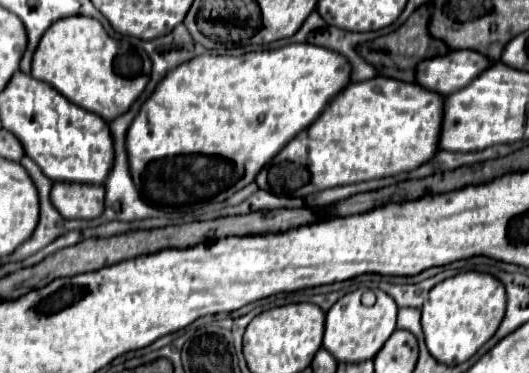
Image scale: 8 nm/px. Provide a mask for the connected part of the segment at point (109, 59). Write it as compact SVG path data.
M69 16L53 24L41 38L35 56L31 76L51 84L57 92L67 96L73 104L99 114L103 120L111 122L125 114L131 104L143 94L151 78L151 60L145 54L143 66L133 66L135 72L123 72L115 66L115 60L123 54L117 40L105 34L99 20L87 16Z

